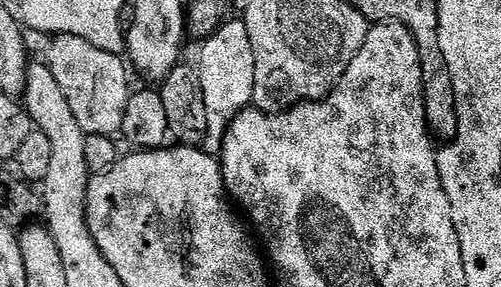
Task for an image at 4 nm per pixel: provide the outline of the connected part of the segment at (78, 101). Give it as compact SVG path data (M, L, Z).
M60 35L52 43L55 44L51 47L51 59L49 58L51 72L53 77L57 77L57 85L61 85L61 93L65 93L65 99L69 101L69 107L73 109L73 115L77 117L83 134L118 136L125 121L125 105L133 94L133 86L127 80L128 64L120 56L105 53L105 49L97 49L97 45L91 45L81 37Z

